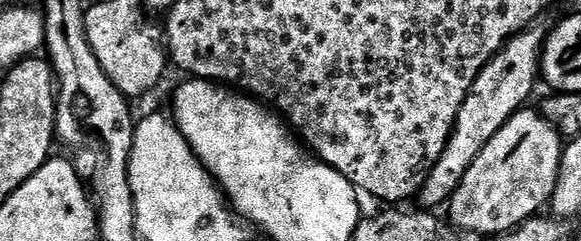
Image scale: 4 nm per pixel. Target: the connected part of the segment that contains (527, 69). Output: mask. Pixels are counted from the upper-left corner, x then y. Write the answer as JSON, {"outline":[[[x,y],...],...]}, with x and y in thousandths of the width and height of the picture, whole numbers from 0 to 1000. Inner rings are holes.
{"outline":[[[919,95],[898,137],[890,137],[876,162],[854,228],[831,278],[824,328],[811,361],[804,411],[793,432],[787,502],[780,519],[780,556],[773,568],[762,643],[756,643],[756,676],[738,714],[731,772],[725,780],[721,834],[738,876],[750,871],[750,851],[764,855],[781,793],[790,776],[797,726],[818,676],[824,627],[852,577],[852,560],[878,494],[890,473],[892,452],[917,386],[917,349],[928,336],[931,282],[931,203],[938,191],[941,149],[940,108]]]}

